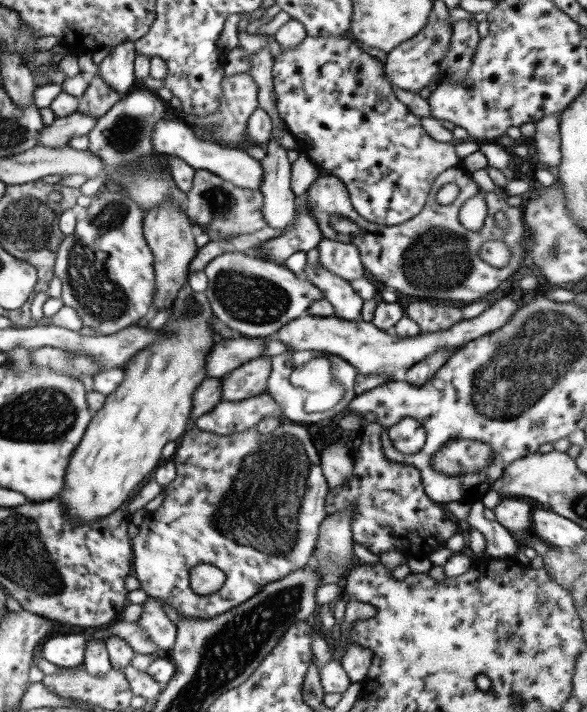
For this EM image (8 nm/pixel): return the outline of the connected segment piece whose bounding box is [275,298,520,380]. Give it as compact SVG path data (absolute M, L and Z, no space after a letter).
M511 298L498 300L492 304L488 310L484 310L480 316L470 320L462 320L458 324L448 328L448 330L439 330L438 332L427 332L418 334L410 338L400 338L393 331L387 332L374 326L372 322L364 321L346 321L338 317L310 316L303 314L299 318L294 318L286 326L278 329L275 336L280 342L290 346L292 351L317 350L318 352L330 353L347 360L357 368L360 374L378 374L383 377L390 377L391 380L402 368L407 370L420 360L426 358L429 354L440 349L460 348L470 340L476 340L484 334L490 334L514 317L514 312L518 310L520 301Z

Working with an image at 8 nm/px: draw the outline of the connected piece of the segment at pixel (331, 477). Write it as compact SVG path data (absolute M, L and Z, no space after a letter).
M346 437L332 443L320 452L320 462L329 488L347 484L352 476L354 461L350 449L346 447Z

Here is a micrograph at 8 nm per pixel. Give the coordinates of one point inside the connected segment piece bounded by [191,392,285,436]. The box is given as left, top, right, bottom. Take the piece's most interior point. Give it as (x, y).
(238, 416)

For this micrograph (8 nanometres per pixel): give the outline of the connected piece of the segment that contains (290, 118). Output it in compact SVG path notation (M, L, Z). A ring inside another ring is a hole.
M307 34L306 38L303 38L303 41L294 48L283 48L282 46L280 55L274 60L272 76L277 109L286 129L295 138L300 151L306 154L322 173L336 176L346 185L354 211L366 221L378 225L394 226L415 218L424 209L424 204L437 176L461 164L455 151L456 142L438 142L432 139L420 124L420 117L416 116L408 106L396 98L393 84L386 77L383 63L363 51L363 46L349 35L334 36L331 34L322 37Z

